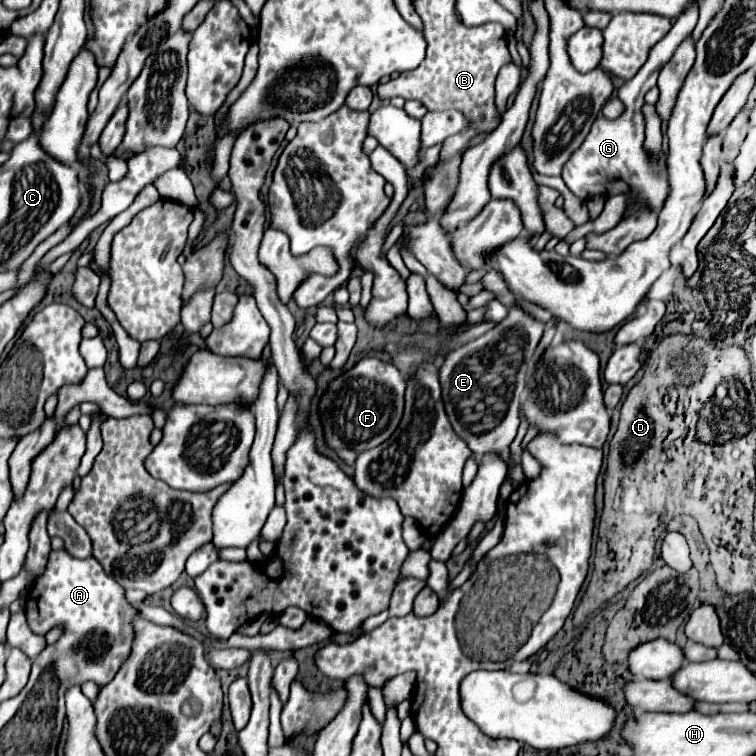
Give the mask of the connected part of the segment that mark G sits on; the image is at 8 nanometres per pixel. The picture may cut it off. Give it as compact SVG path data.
M692 4L692 6L688 6L688 10L684 14L680 14L676 18L672 30L650 50L650 56L648 56L646 64L642 66L642 70L638 70L638 74L618 90L618 98L626 106L624 114L616 120L598 118L590 130L590 134L582 142L582 146L564 164L562 180L566 182L566 186L570 188L572 194L586 200L586 198L592 198L596 194L628 192L628 196L632 196L638 192L640 198L650 208L658 210L662 206L662 202L666 198L666 190L668 190L666 166L654 164L644 150L644 126L646 126L644 112L642 112L644 94L652 86L656 86L656 80L658 80L662 66L672 58L672 54L680 46L680 42L684 42L692 34L696 20L698 20L698 6Z

